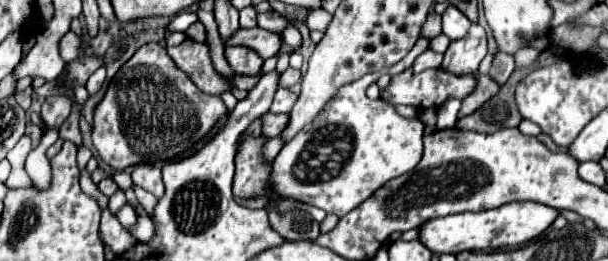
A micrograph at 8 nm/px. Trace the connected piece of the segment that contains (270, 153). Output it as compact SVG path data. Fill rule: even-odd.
M279 137L269 138L262 149L264 158L273 161L284 145L283 140Z

